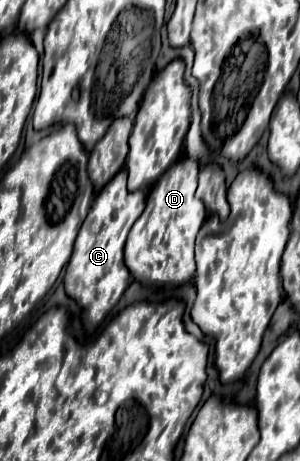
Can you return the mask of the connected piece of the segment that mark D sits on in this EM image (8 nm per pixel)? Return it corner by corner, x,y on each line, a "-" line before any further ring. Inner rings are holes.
183,157
175,161
149,191
145,211
131,227
125,243
125,265
129,267
133,279
141,283
165,285
181,285
183,281
193,279
195,235
207,217
205,205
195,197
197,173
199,163

